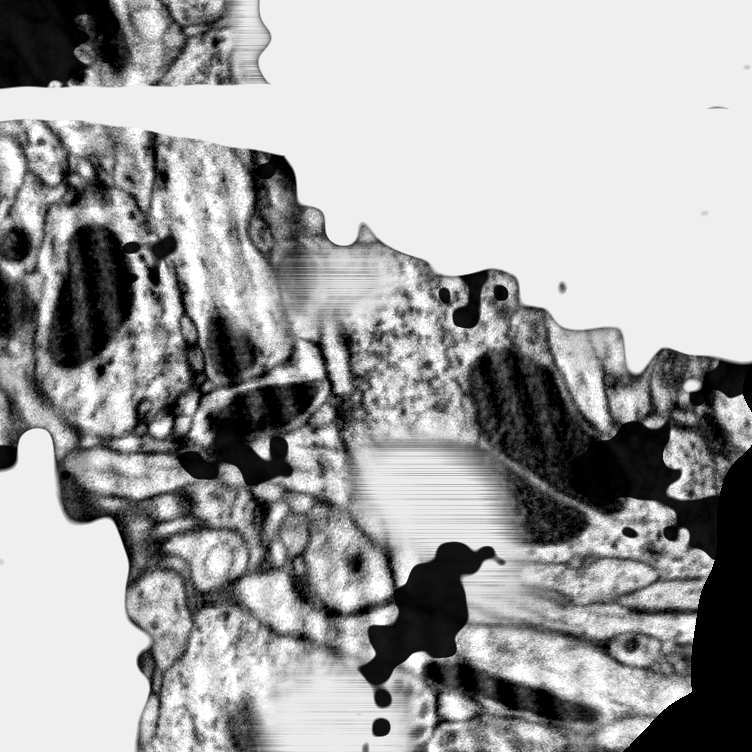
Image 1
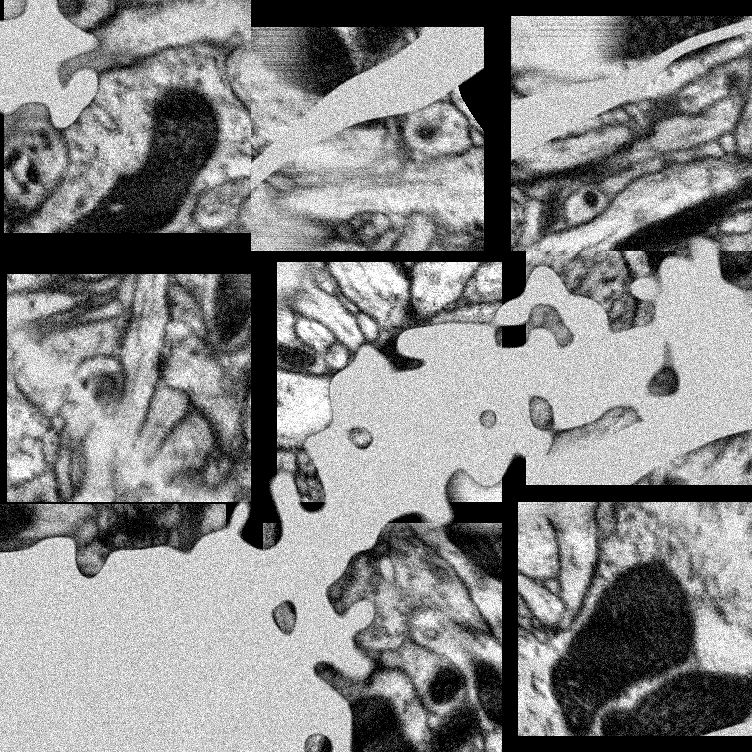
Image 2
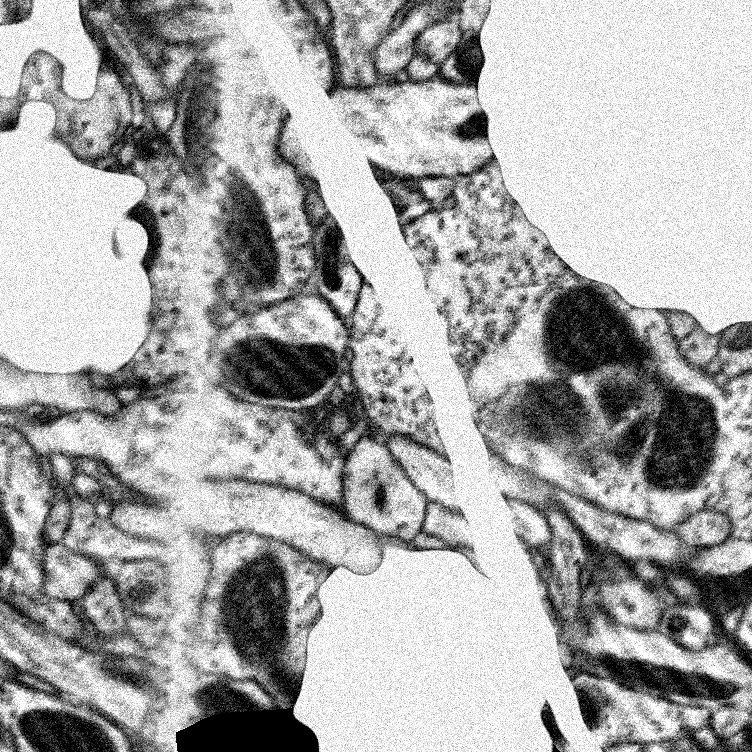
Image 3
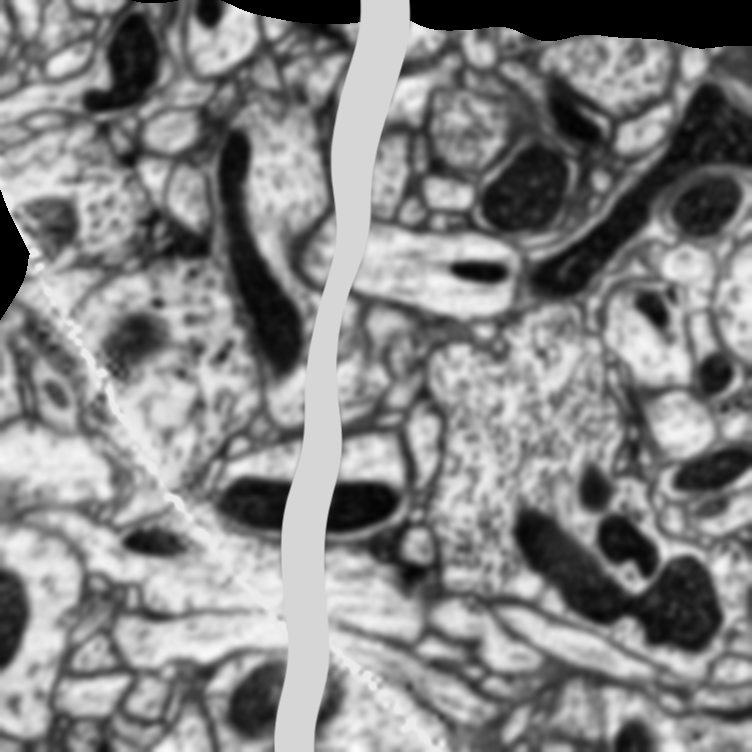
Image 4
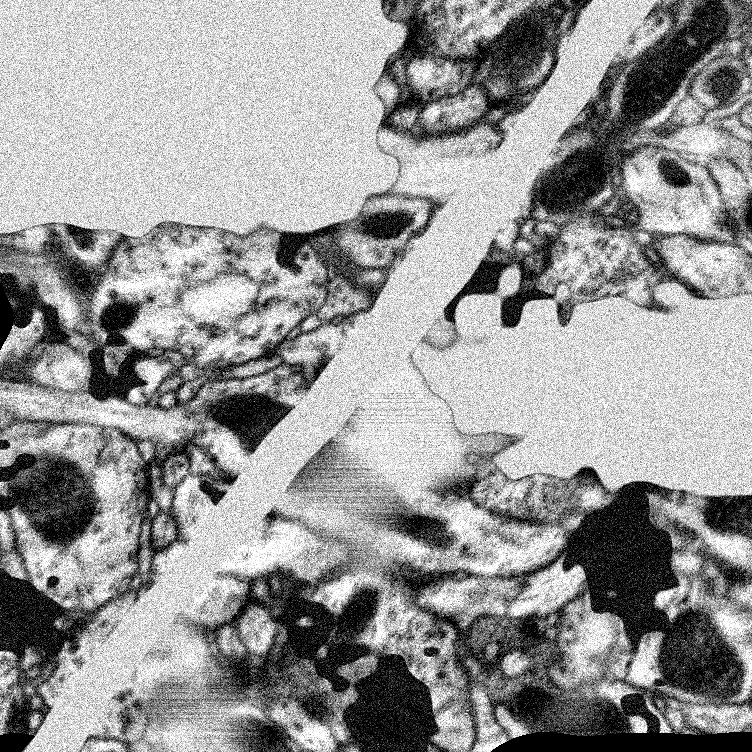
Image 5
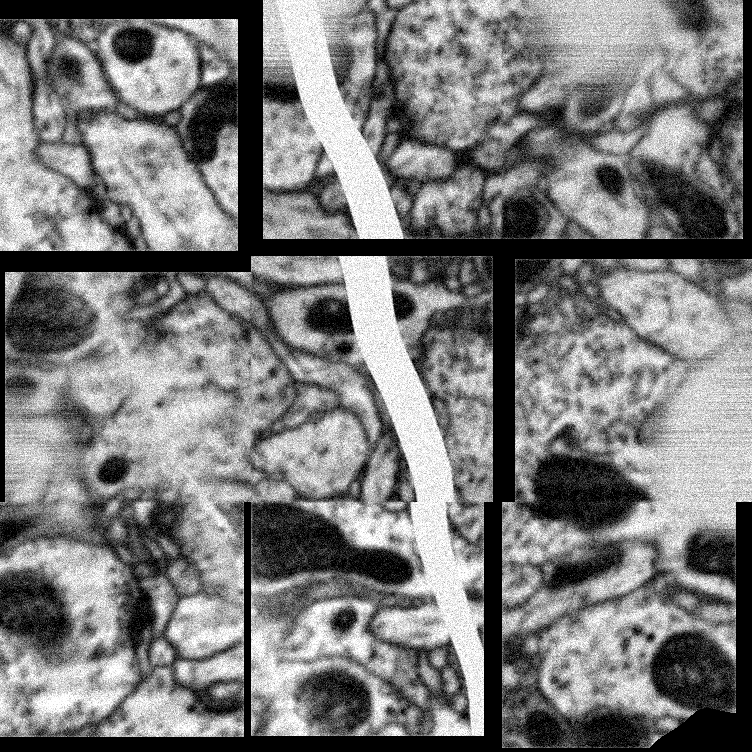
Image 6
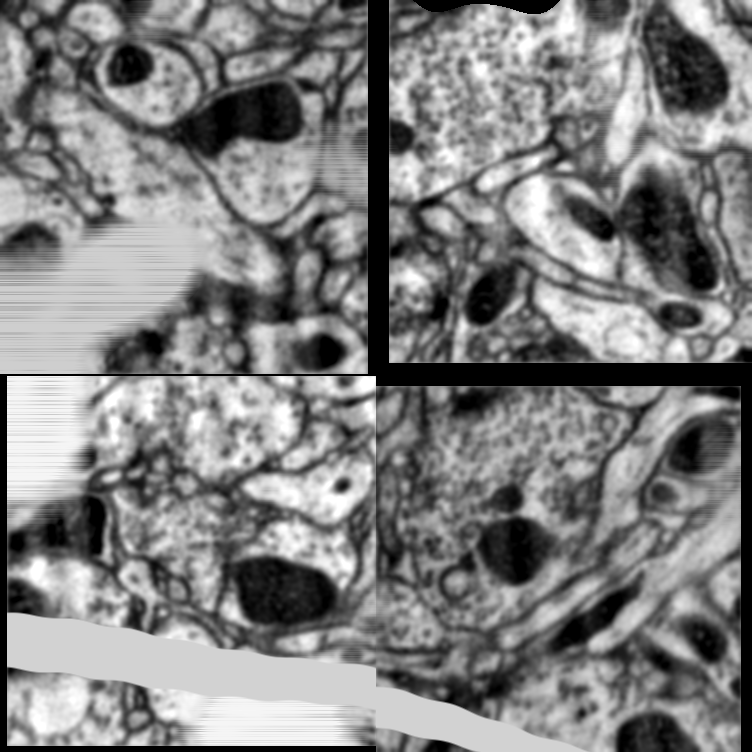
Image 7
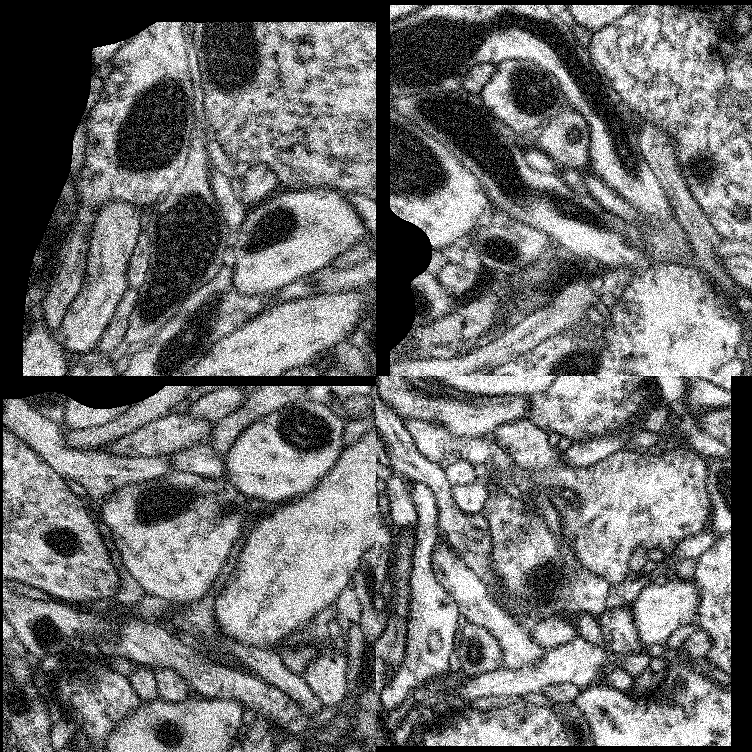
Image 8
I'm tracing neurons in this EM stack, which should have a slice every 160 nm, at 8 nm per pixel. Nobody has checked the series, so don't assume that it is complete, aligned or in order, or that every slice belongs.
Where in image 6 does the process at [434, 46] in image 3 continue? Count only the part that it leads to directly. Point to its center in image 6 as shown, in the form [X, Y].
[413, 158]

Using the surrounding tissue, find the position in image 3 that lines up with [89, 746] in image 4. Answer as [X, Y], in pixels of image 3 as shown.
[99, 622]

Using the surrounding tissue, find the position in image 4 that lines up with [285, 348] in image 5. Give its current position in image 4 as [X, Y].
[214, 475]

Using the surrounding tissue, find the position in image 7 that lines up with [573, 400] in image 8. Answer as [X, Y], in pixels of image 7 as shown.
[251, 416]

